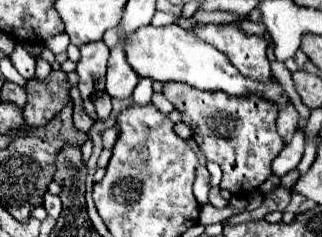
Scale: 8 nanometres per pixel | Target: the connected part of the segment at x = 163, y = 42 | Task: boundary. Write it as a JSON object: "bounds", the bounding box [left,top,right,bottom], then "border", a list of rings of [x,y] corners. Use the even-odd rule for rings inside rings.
{"bounds":[127,25,291,111],"border":[[[147,25],[143,29],[137,29],[129,35],[127,43],[127,61],[137,71],[139,77],[159,79],[159,81],[183,81],[189,83],[195,89],[203,91],[223,91],[233,97],[263,97],[271,105],[275,105],[277,111],[283,111],[287,105],[291,105],[289,95],[277,83],[273,77],[269,81],[255,81],[251,77],[243,77],[231,61],[227,61],[225,53],[219,53],[213,45],[207,45],[205,41],[199,41],[195,37],[193,29],[183,29],[179,25],[165,25],[165,27],[153,27]]]}

